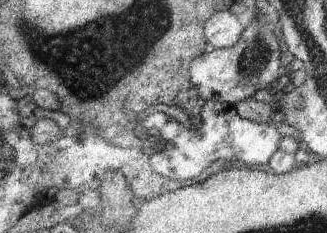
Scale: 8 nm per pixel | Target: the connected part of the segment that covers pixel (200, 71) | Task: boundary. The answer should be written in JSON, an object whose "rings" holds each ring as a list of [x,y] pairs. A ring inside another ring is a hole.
{"rings":[[[264,17],[252,19],[252,24],[244,31],[243,38],[235,47],[229,49],[210,47],[204,56],[200,56],[200,60],[196,60],[196,64],[192,64],[192,84],[196,84],[196,88],[200,88],[200,96],[204,100],[235,106],[239,102],[252,98],[258,90],[268,89],[274,80],[278,80],[280,76],[289,72],[282,66],[282,46],[272,31],[273,26],[264,24],[263,19]]]}

